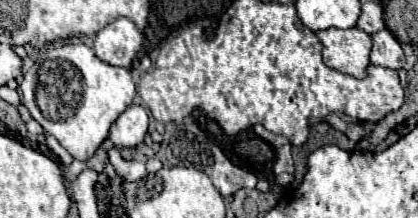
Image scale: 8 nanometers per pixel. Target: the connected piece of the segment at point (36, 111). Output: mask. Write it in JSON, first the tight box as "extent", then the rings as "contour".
{"extent":[20,44,136,160],"contour":[[[64,44],[42,52],[20,84],[22,104],[76,160],[88,160],[108,138],[114,120],[132,104],[136,86],[128,68],[116,68],[96,58],[86,44]]]}

